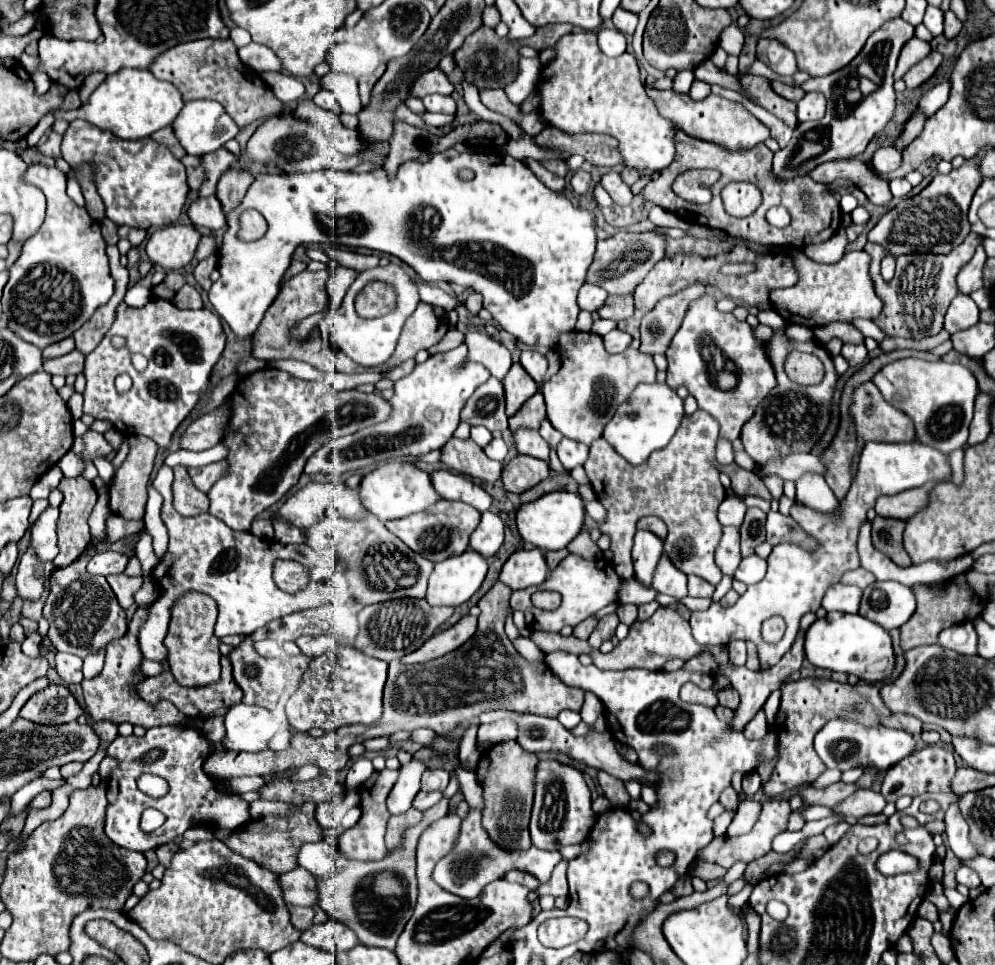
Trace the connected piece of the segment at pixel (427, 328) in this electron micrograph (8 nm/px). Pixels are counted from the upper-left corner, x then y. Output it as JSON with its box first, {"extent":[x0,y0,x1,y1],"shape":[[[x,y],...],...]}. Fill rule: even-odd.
{"extent":[369,303,449,373],"shape":[[[419,303],[415,313],[405,321],[399,345],[397,345],[393,357],[389,359],[389,363],[383,363],[381,367],[373,367],[369,371],[385,373],[385,371],[393,369],[395,365],[403,363],[407,359],[413,359],[421,349],[429,349],[429,347],[437,345],[443,339],[443,335],[447,333],[447,329],[449,329],[449,321],[441,307],[437,307],[437,315],[435,315],[433,305]]]}

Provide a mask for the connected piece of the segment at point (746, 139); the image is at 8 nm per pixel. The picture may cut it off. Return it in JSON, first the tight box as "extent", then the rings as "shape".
{"extent":[645,75,771,151],"shape":[[[649,75],[645,79],[647,95],[657,103],[657,109],[661,111],[661,115],[667,115],[667,119],[677,123],[677,129],[685,131],[687,135],[693,135],[693,137],[699,137],[699,139],[705,139],[705,141],[721,143],[729,151],[751,149],[751,147],[755,147],[755,145],[759,145],[759,143],[763,143],[765,139],[771,137],[769,129],[759,119],[755,119],[747,109],[743,109],[739,103],[727,101],[727,99],[723,99],[719,95],[713,95],[713,93],[709,97],[701,99],[701,101],[695,101],[689,95],[683,95],[683,93],[655,89],[655,87],[651,87],[653,83],[655,83],[655,79]]]}

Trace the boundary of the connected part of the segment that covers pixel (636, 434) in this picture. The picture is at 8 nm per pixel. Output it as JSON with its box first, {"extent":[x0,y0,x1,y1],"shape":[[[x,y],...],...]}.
{"extent":[603,383,683,465],"shape":[[[641,383],[633,389],[631,397],[617,407],[613,419],[603,431],[603,437],[629,463],[639,465],[651,455],[651,451],[667,447],[673,433],[679,429],[683,415],[683,399],[675,389],[671,389],[667,383]]]}

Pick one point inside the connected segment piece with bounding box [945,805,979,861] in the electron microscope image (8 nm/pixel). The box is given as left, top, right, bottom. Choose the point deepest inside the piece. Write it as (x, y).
(957, 830)

